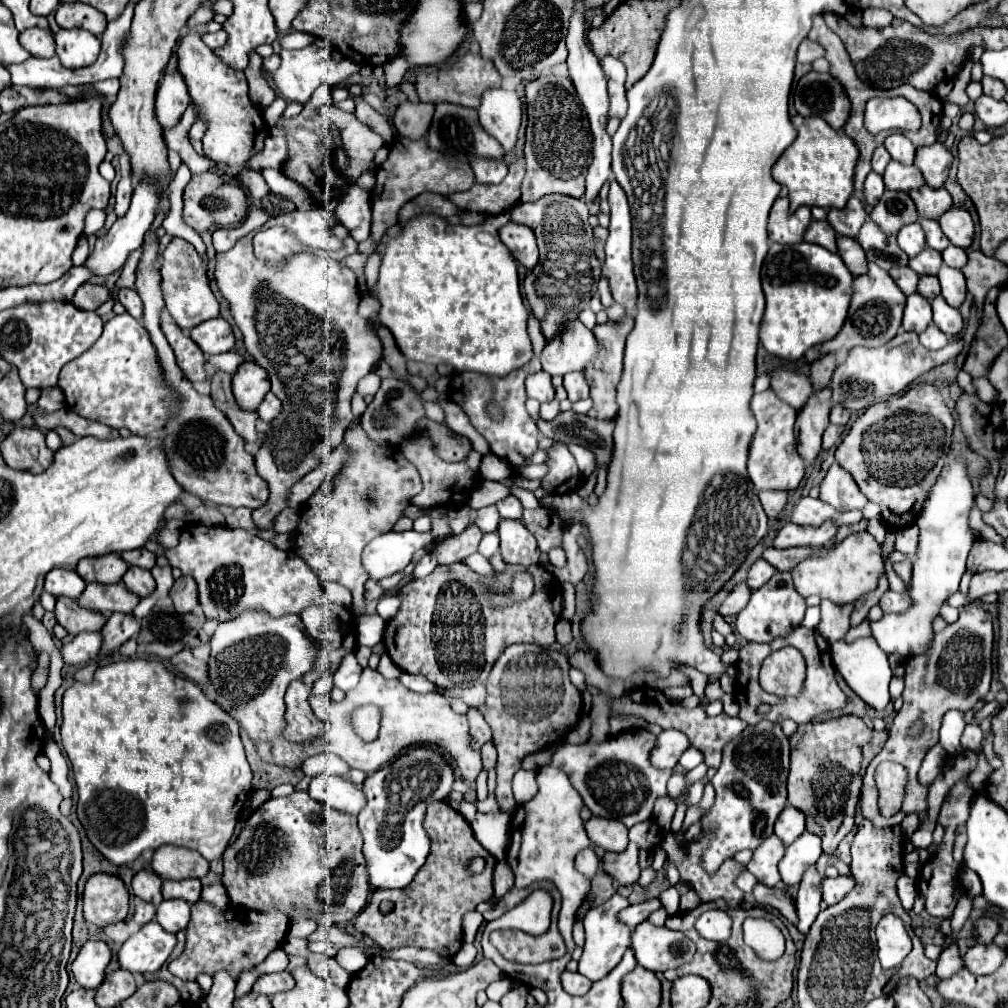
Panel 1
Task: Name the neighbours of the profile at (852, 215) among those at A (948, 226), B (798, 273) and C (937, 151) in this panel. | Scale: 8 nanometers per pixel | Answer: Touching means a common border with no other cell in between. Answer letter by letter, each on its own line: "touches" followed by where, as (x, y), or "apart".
A: apart
B: apart
C: apart

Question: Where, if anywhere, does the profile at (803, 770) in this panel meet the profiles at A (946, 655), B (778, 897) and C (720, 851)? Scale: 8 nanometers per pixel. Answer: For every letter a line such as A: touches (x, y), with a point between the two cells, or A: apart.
A: touches (869, 762)
B: apart
C: touches (788, 770)

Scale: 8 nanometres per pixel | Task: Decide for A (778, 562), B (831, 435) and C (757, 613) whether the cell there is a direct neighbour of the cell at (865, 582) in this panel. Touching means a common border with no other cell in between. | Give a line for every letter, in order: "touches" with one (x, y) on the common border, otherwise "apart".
A: touches (802, 559)
B: apart
C: touches (794, 587)

